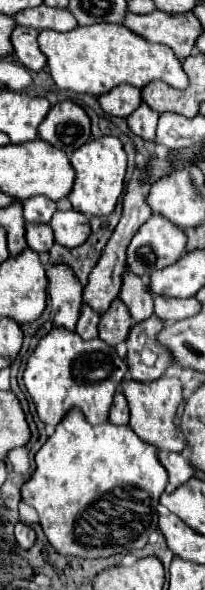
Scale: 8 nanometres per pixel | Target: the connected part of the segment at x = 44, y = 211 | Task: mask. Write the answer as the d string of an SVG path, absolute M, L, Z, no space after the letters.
M38 195L38 197L32 197L32 199L26 199L22 201L26 203L26 223L50 223L52 215L56 213L56 203L44 195Z

